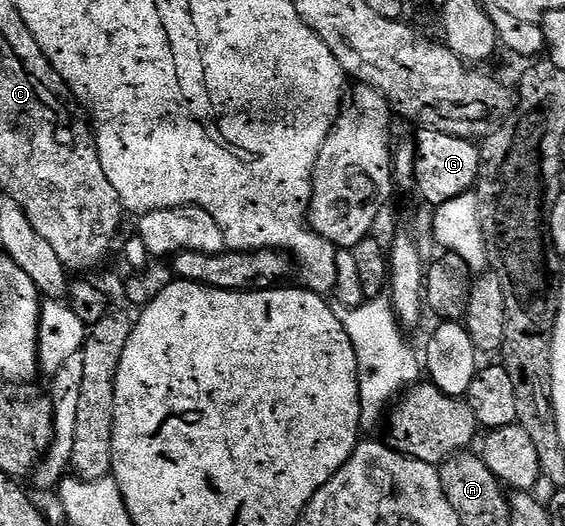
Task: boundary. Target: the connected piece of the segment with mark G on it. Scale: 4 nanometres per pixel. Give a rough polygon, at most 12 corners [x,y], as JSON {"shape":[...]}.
{"shape":[[423,129],[413,184],[424,204],[468,194],[479,181],[480,148]]}

